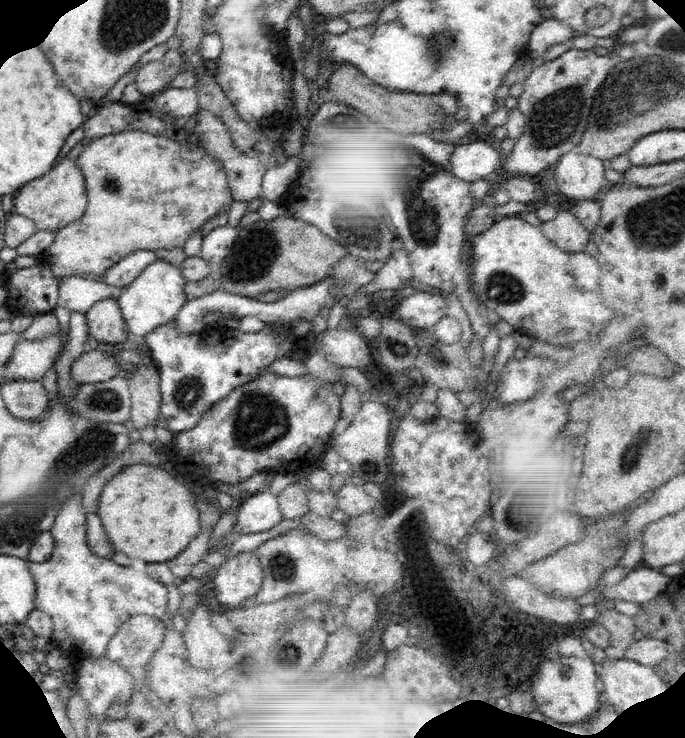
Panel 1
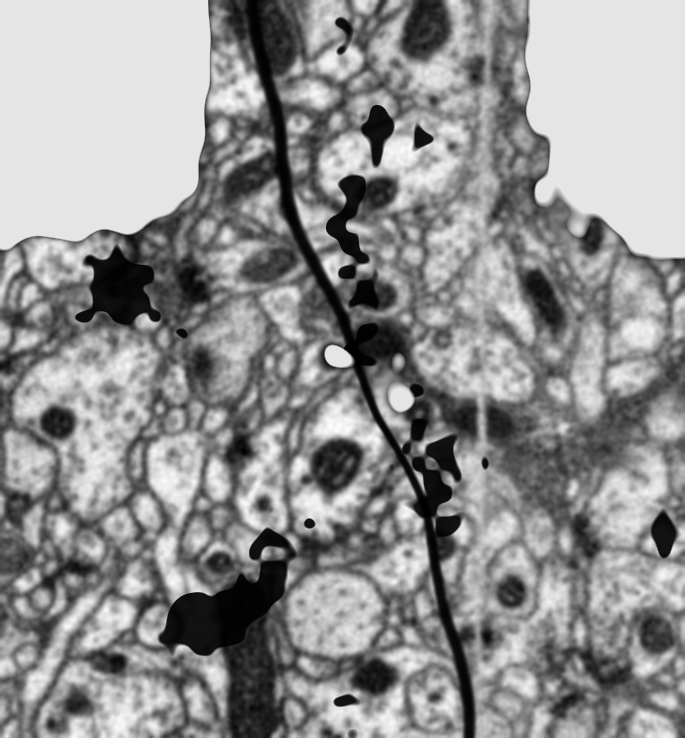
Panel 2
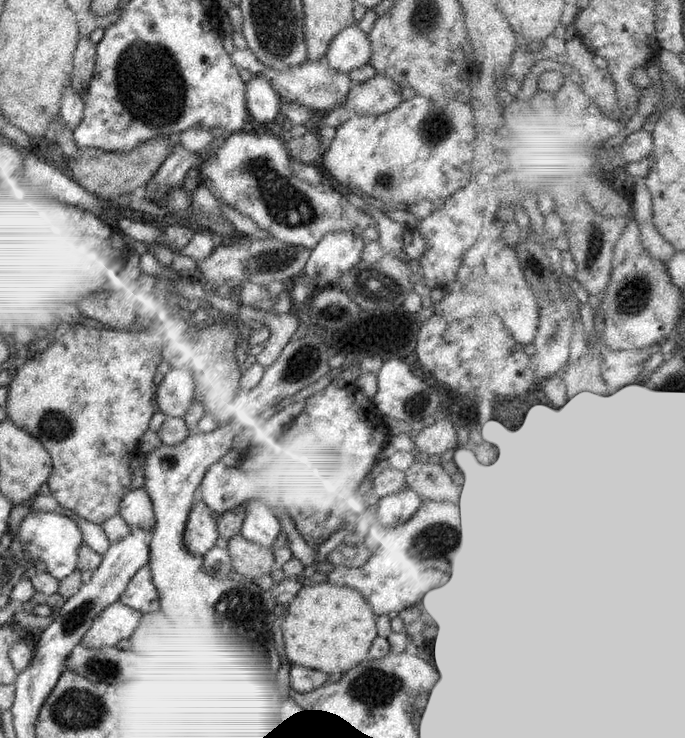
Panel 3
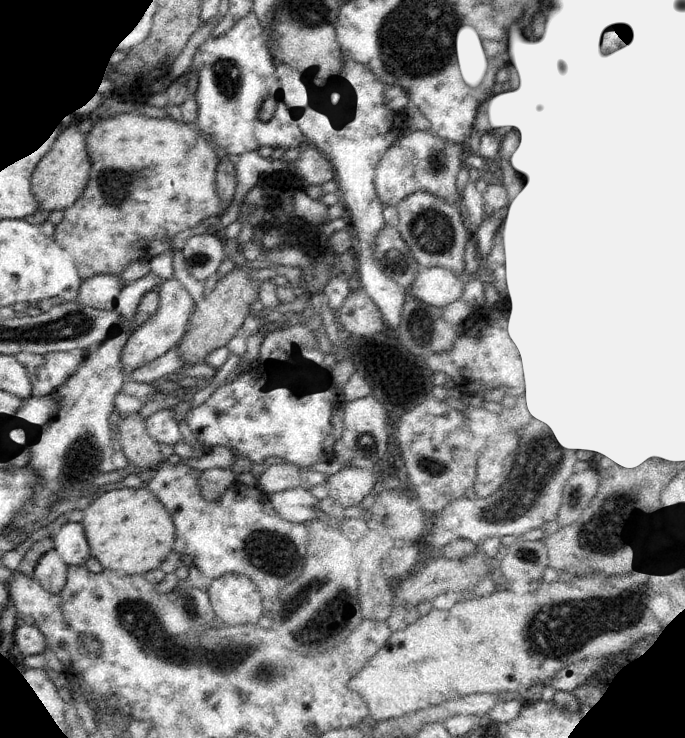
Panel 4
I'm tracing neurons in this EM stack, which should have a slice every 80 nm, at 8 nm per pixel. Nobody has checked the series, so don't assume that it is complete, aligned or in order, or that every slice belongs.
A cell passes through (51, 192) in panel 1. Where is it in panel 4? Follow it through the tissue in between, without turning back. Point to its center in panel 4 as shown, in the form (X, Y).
(60, 177)

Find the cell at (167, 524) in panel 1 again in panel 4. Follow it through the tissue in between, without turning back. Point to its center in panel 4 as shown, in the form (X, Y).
(129, 531)

